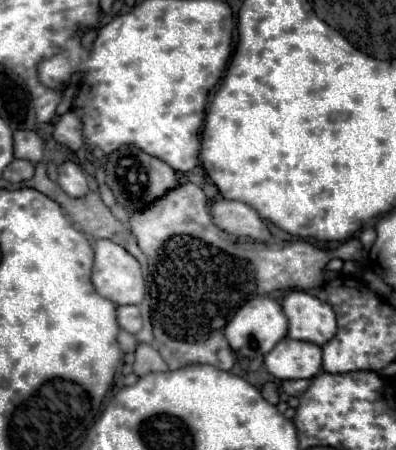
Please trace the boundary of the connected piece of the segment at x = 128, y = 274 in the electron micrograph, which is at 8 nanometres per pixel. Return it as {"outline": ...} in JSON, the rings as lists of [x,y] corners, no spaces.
{"outline":[[[111,240],[95,242],[91,282],[101,296],[115,304],[141,304],[147,292],[139,262]]]}

